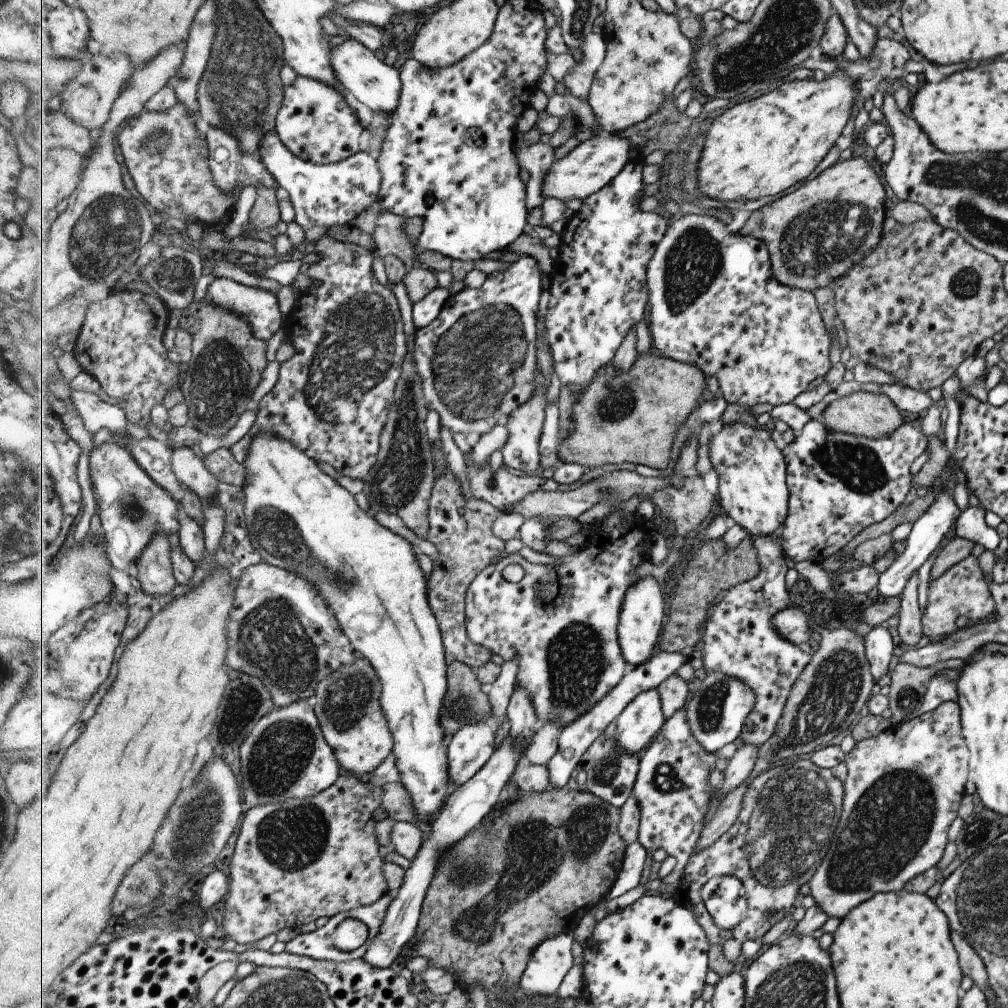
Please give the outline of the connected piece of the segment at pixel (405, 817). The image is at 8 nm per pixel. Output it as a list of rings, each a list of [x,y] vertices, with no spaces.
[[[387,783],[383,788],[381,807],[395,822],[403,821],[421,826],[420,816],[415,810],[413,799],[402,783]]]

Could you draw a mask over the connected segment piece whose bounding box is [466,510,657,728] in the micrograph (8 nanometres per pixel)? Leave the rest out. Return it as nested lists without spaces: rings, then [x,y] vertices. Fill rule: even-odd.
[[[615,510],[610,512],[603,518],[601,524],[598,527],[592,527],[592,537],[590,542],[578,550],[576,553],[567,555],[566,557],[555,558],[557,565],[545,566],[545,564],[532,564],[529,560],[526,560],[519,553],[511,553],[501,560],[497,561],[494,565],[491,565],[478,576],[477,579],[471,583],[470,590],[466,594],[466,615],[467,615],[467,628],[468,635],[471,640],[474,640],[477,644],[490,648],[494,654],[500,655],[505,662],[513,660],[515,657],[520,658],[518,679],[516,680],[516,687],[524,686],[530,690],[533,704],[541,724],[546,722],[562,722],[562,728],[565,728],[570,722],[573,722],[576,718],[579,718],[582,714],[589,712],[597,702],[599,702],[604,696],[607,696],[613,688],[615,688],[621,679],[627,672],[627,659],[623,654],[622,645],[618,639],[618,624],[620,623],[620,615],[622,610],[622,602],[626,598],[626,594],[630,588],[638,583],[637,567],[641,563],[645,563],[648,560],[649,552],[651,552],[651,546],[653,546],[654,535],[657,533],[653,528],[649,528],[647,520],[639,517],[637,514],[629,513],[634,516],[635,520],[631,524],[627,524],[621,520],[624,512]],[[509,564],[519,564],[525,574],[524,577],[518,583],[507,582],[503,578],[503,570],[505,566]]]

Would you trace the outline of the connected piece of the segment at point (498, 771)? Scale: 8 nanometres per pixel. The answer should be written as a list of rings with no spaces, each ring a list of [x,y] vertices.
[[[507,735],[497,747],[489,763],[463,786],[457,787],[446,800],[438,817],[431,823],[428,839],[406,870],[403,886],[394,894],[394,901],[387,911],[379,934],[372,940],[364,956],[373,966],[389,968],[399,958],[403,947],[418,933],[422,906],[433,884],[437,867],[444,852],[460,843],[469,833],[481,826],[484,818],[499,802],[501,790],[511,780],[516,766],[525,760],[526,748],[511,735]]]

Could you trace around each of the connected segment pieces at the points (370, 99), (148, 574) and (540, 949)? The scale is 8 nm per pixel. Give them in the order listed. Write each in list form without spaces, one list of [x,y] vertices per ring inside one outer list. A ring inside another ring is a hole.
[[[347,39],[338,44],[333,52],[334,71],[338,81],[353,96],[373,112],[393,114],[402,98],[402,76],[400,67],[383,62],[374,51],[357,39]]]
[[[167,533],[155,535],[153,543],[142,552],[137,562],[141,588],[150,595],[168,595],[177,586],[172,548]]]
[[[564,932],[541,943],[534,950],[523,973],[519,984],[521,990],[525,994],[538,995],[541,998],[559,997],[555,992],[558,992],[565,976],[576,965],[573,954],[575,941],[574,932]]]

